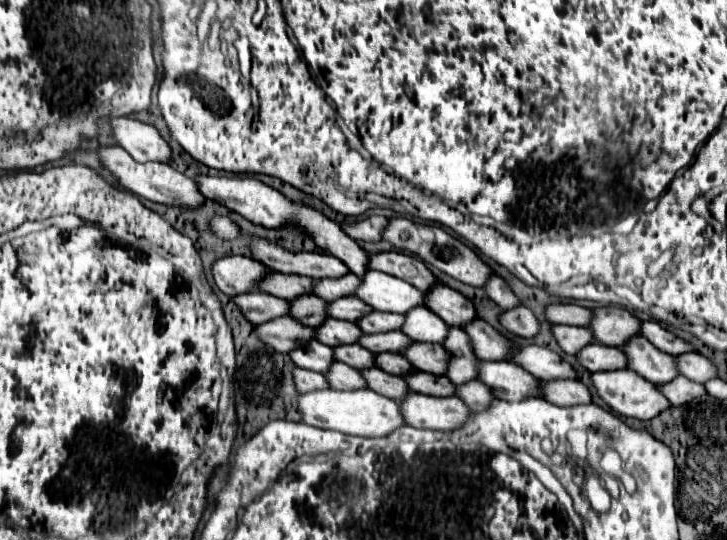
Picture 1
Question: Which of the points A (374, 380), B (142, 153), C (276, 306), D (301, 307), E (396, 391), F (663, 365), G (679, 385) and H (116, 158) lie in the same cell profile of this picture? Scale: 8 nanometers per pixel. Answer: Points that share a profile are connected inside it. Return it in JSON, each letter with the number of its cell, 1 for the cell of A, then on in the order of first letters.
{"A":1,"B":2,"C":3,"D":4,"E":1,"F":5,"G":6,"H":7}

